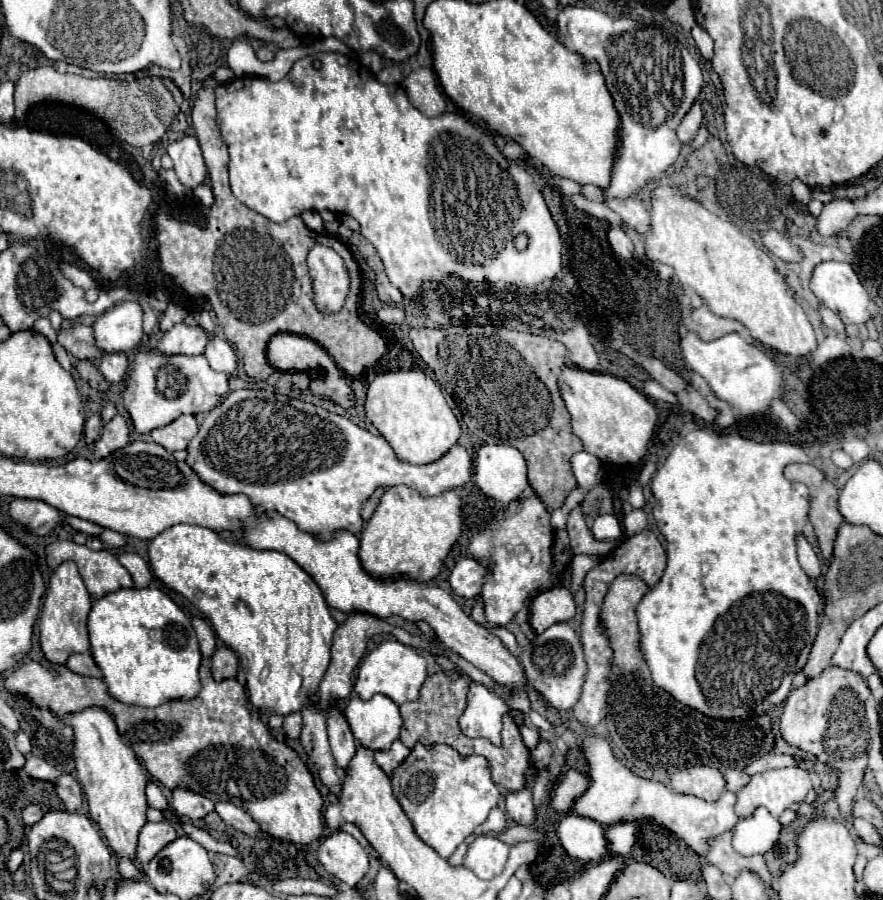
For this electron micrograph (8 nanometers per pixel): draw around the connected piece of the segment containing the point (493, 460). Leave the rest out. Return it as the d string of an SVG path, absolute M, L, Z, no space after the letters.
M483 444L475 456L477 486L503 506L521 498L527 488L527 464L523 454L509 446Z

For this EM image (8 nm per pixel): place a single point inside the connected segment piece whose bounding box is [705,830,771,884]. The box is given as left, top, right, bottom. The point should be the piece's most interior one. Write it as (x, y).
(721, 854)

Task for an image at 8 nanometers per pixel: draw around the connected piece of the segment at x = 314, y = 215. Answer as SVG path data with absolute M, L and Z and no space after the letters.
M308 210L304 211L300 216L309 229L316 234L324 234L324 223L318 212Z

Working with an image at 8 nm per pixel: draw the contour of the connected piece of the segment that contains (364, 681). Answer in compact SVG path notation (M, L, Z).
M387 640L387 642L381 642L371 654L363 658L363 662L359 664L359 674L353 690L361 700L369 700L375 694L385 694L395 704L401 706L405 702L413 702L419 698L419 690L425 678L427 678L425 658L411 646L405 646L397 640Z

